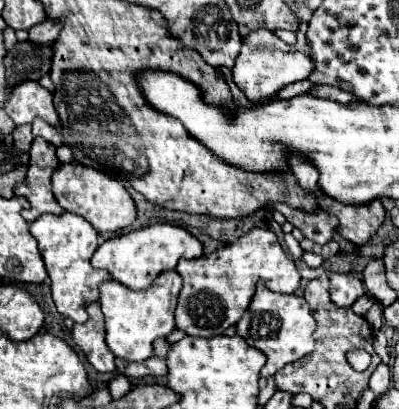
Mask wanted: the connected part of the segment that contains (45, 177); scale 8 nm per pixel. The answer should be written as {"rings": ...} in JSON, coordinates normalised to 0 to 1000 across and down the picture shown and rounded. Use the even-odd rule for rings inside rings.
{"rings":[[[88,340],[78,359],[78,394],[73,394],[73,423],[68,447],[43,452],[43,477],[68,482],[75,509],[55,513],[53,526],[63,540],[88,540],[108,521],[153,526],[163,511],[138,491],[133,462],[128,462],[128,428],[148,408],[148,389],[138,379],[138,359],[118,350],[113,340]]]}

